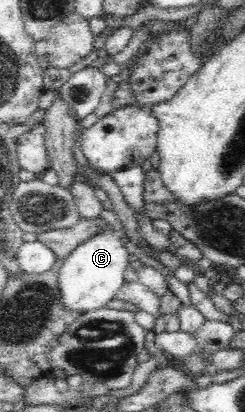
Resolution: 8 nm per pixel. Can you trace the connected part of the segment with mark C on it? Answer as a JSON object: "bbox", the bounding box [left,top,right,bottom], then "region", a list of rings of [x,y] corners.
{"bbox":[58,225,130,314],"region":[[[109,225],[85,242],[79,243],[69,256],[62,259],[62,265],[58,270],[58,289],[62,293],[63,307],[85,314],[107,307],[107,304],[116,297],[118,290],[126,281],[123,272],[130,263],[128,259],[130,254],[120,235]]]}

